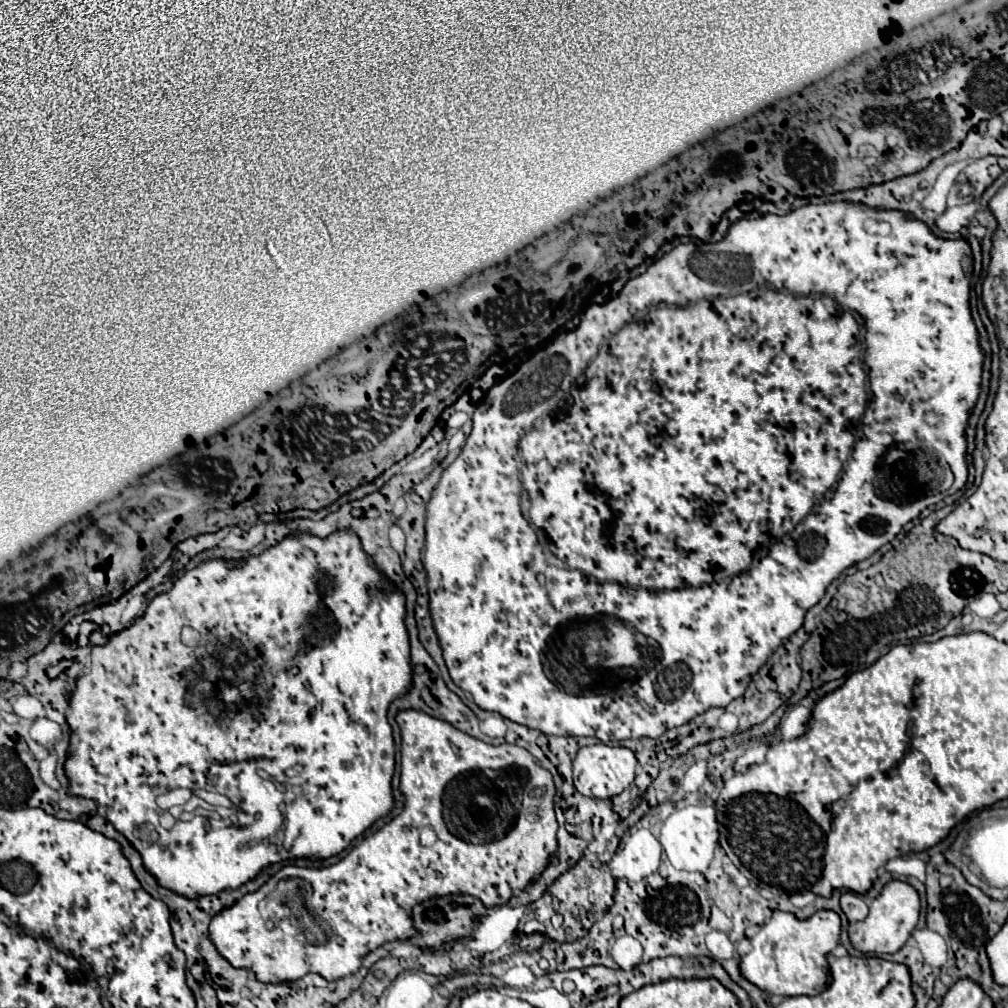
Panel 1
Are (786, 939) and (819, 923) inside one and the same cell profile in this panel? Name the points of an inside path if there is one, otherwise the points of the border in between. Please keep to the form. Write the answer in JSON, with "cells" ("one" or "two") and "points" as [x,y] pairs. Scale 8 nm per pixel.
{"cells":"one","points":[[807,943]]}

